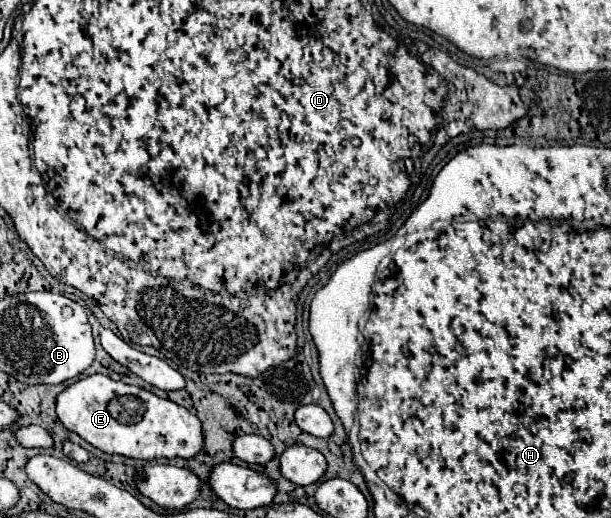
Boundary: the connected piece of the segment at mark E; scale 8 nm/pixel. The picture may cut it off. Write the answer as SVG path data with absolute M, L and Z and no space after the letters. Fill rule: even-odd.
M89 375L61 391L57 415L69 431L105 453L149 461L161 457L191 459L203 449L201 421L193 413L143 387L119 383L105 375Z

